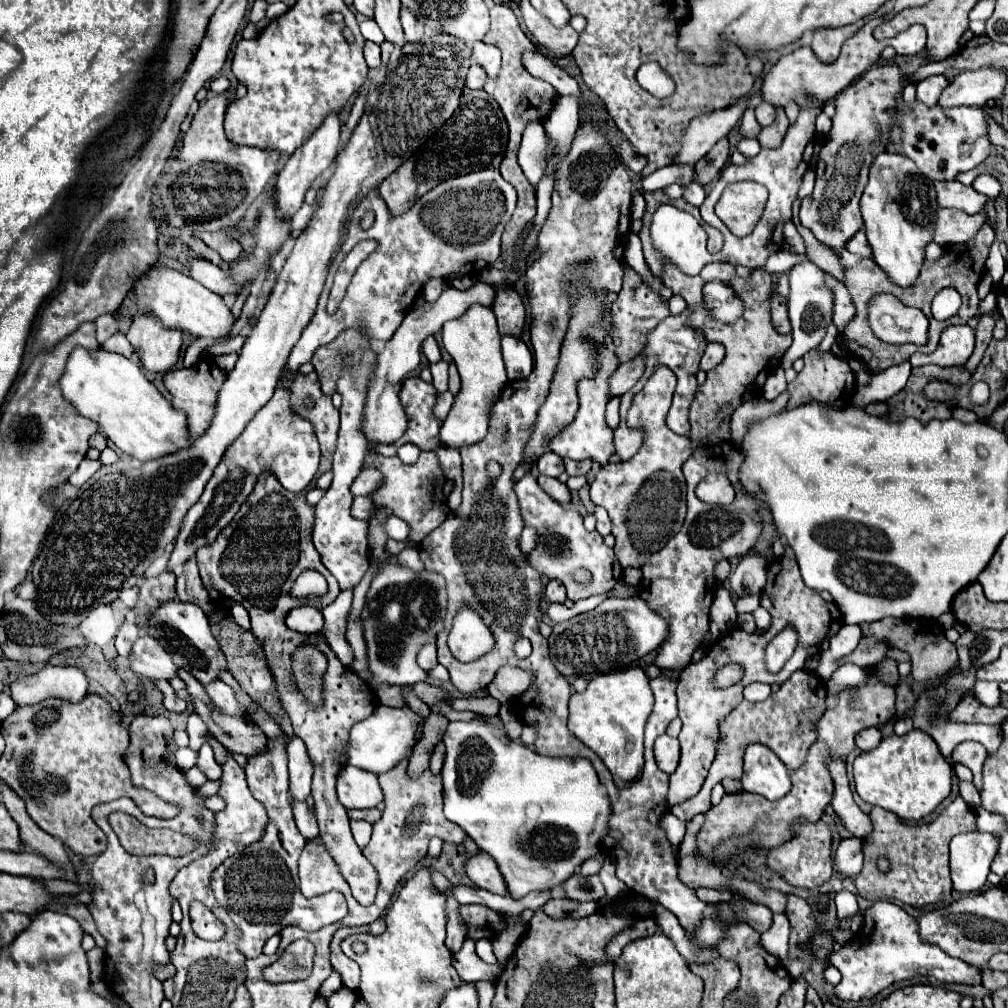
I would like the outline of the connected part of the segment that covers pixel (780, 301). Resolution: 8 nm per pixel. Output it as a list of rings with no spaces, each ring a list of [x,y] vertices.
[[[772,294],[770,298],[770,314],[772,314],[772,324],[780,334],[790,334],[790,320],[788,320],[788,310],[786,310],[786,300],[780,294]]]

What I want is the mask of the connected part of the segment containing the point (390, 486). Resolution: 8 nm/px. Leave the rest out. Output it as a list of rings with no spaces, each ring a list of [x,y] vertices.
[[[368,452],[364,466],[372,466],[372,468],[380,470],[380,474],[384,476],[378,490],[372,492],[372,500],[382,508],[390,508],[394,512],[394,516],[412,524],[412,534],[410,534],[412,542],[420,542],[434,528],[438,528],[442,520],[446,520],[448,504],[446,504],[446,510],[436,510],[436,496],[442,494],[442,486],[444,486],[446,478],[440,470],[440,464],[438,464],[438,458],[434,452],[420,452],[420,458],[416,464],[404,464],[398,456],[386,458],[382,454]]]

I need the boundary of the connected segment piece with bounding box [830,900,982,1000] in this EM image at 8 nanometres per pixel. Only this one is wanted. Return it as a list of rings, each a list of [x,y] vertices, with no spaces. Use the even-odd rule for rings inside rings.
[[[878,900],[864,912],[864,926],[854,938],[842,946],[842,950],[830,956],[830,964],[842,972],[842,982],[836,984],[836,996],[842,1000],[874,998],[884,988],[910,980],[916,976],[936,978],[942,984],[966,984],[978,986],[982,982],[982,970],[970,966],[960,958],[952,958],[934,944],[920,942],[918,924],[900,906]]]

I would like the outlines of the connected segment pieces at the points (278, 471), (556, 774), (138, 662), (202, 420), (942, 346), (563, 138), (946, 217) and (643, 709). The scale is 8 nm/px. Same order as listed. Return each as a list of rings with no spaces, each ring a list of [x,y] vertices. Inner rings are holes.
[[[278,386],[274,396],[268,400],[268,404],[248,422],[246,430],[240,434],[240,438],[226,450],[224,458],[220,460],[220,466],[214,470],[214,476],[204,488],[204,494],[200,500],[188,510],[182,530],[176,536],[176,548],[170,556],[168,570],[174,570],[176,566],[184,564],[188,558],[196,554],[200,546],[212,544],[220,530],[232,522],[234,514],[240,510],[240,506],[248,500],[252,494],[252,488],[256,486],[256,480],[262,472],[276,474],[276,480],[290,492],[304,490],[316,470],[320,460],[320,448],[318,440],[314,436],[314,428],[308,420],[300,420],[292,414],[288,392],[286,388]]]
[[[480,720],[452,722],[444,732],[444,744],[444,814],[448,820],[462,826],[480,850],[496,860],[512,898],[522,898],[532,890],[552,890],[574,876],[588,858],[600,854],[600,844],[604,836],[608,836],[612,802],[590,760],[540,756],[512,742],[500,726],[490,726]]]
[[[142,634],[132,648],[130,654],[130,666],[138,676],[146,678],[172,678],[176,674],[176,666],[172,664],[168,652],[162,648],[162,644],[148,636]]]
[[[200,360],[192,368],[170,370],[168,374],[164,374],[164,386],[172,394],[172,406],[176,410],[186,412],[190,438],[198,438],[208,428],[208,424],[210,424],[212,416],[214,416],[216,396],[218,396],[220,386],[224,384],[224,380],[226,380],[226,374],[214,364],[214,360]]]
[[[948,326],[942,336],[936,352],[932,354],[912,354],[912,366],[938,364],[938,366],[962,366],[968,362],[974,350],[974,330],[970,326]]]
[[[560,96],[556,108],[552,114],[544,120],[546,134],[558,142],[560,146],[560,160],[568,154],[568,148],[576,136],[576,130],[580,128],[580,106],[576,98]]]
[[[940,208],[936,218],[936,228],[934,228],[934,242],[940,246],[964,244],[978,232],[982,224],[984,224],[982,212],[968,216],[962,210]]]
[[[640,666],[598,674],[590,680],[584,694],[574,692],[570,698],[570,732],[602,758],[620,788],[636,780],[644,766],[644,724],[652,712],[652,704],[650,678]]]

